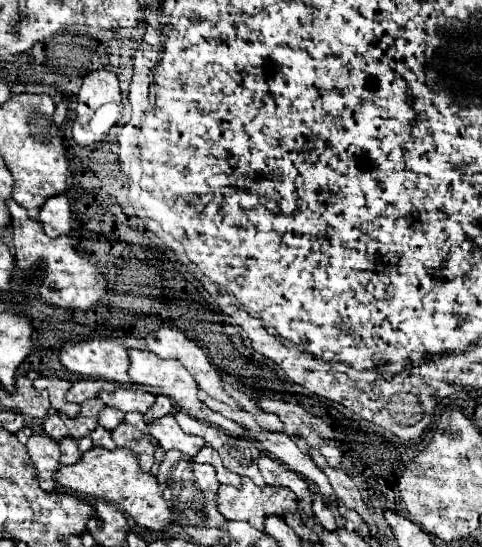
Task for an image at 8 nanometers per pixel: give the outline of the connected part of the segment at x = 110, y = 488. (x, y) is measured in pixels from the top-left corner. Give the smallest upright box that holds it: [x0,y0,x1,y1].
[55,448,171,530]

